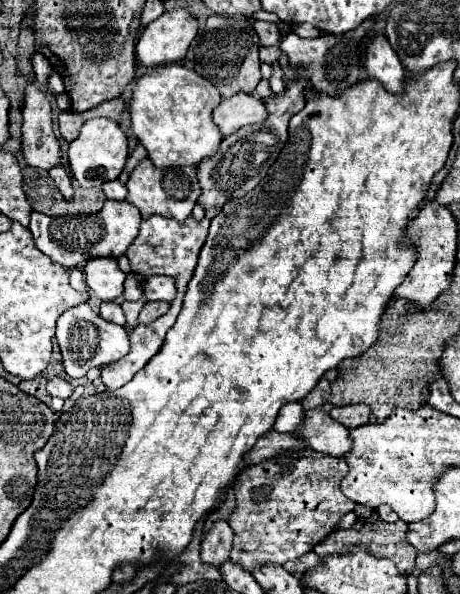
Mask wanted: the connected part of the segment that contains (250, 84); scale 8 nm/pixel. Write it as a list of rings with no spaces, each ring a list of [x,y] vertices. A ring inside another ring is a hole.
[[[209,16],[203,32],[199,34],[195,46],[195,72],[217,86],[223,98],[237,92],[253,92],[261,82],[259,72],[259,36],[253,28],[253,20],[243,16]]]

